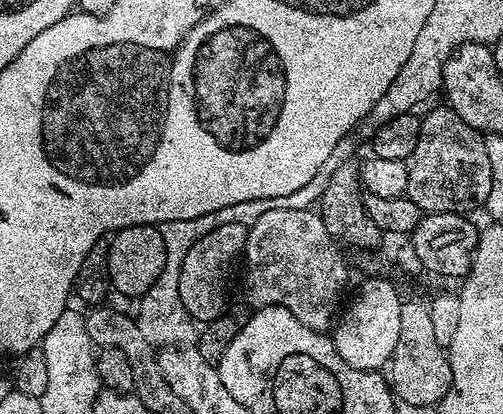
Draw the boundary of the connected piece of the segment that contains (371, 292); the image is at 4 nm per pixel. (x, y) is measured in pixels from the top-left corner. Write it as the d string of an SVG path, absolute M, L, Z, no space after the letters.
M369 279L353 295L353 300L340 312L331 338L339 357L360 371L381 371L395 353L399 341L399 313L403 296L389 279Z

